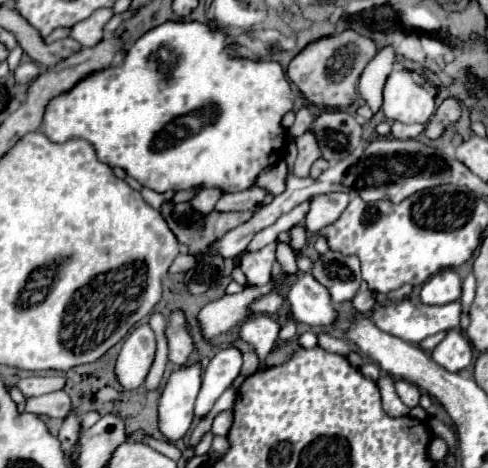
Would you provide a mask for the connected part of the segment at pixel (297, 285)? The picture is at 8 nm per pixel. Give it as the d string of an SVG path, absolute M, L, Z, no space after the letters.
M309 272L297 276L287 286L285 296L293 318L309 326L327 326L335 322L337 310L329 300L329 292L309 276Z

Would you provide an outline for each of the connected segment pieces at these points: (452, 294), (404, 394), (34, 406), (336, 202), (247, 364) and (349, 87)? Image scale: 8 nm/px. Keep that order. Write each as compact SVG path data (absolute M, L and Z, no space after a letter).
M447 268L429 278L419 294L425 304L449 304L461 298L461 278L455 270Z
M397 380L395 382L395 390L399 394L399 398L409 406L409 408L415 408L419 406L419 388L407 380Z
M67 392L43 394L37 398L29 398L25 410L39 416L49 416L49 418L65 418L71 410L71 398Z
M331 192L321 194L311 200L311 208L305 218L305 228L311 234L321 232L325 226L333 224L349 204L349 194L345 192Z
M247 352L247 354L243 354L243 370L241 370L241 374L243 376L251 376L257 368L259 368L259 356L255 354L255 352Z
M345 30L337 36L321 38L309 44L291 60L287 76L291 82L297 84L309 104L315 104L319 108L347 108L357 98L357 84L361 72L375 54L377 48L369 38L357 34L355 30Z

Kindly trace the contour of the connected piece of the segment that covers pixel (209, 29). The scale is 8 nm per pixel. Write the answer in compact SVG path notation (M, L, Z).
M165 22L165 24L149 30L147 34L143 34L131 46L131 50L127 52L127 56L125 56L125 60L123 60L123 64L119 68L107 68L105 72L95 72L93 76L87 76L85 80L81 80L73 90L53 98L49 102L49 108L45 110L45 116L43 116L43 134L51 142L59 142L59 144L67 142L67 140L73 140L73 138L87 140L93 146L99 162L123 168L141 186L151 188L155 192L187 190L187 188L195 188L195 186L203 186L203 188L219 186L225 192L237 192L237 190L251 188L255 178L257 178L257 174L265 166L275 164L277 160L281 160L285 156L287 136L285 136L285 130L281 126L281 118L285 116L285 112L293 110L293 100L289 98L291 86L289 86L289 80L287 80L283 68L277 62L235 58L235 56L231 56L225 40L227 38L225 38L223 30L217 30L215 26L201 24L201 22Z

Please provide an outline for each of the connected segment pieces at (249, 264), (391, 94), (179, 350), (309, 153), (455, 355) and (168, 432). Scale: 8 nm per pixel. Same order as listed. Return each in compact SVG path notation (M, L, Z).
M271 242L263 250L245 254L241 260L241 270L249 278L251 284L267 284L271 280L271 264L275 262L277 244Z
M393 70L383 90L383 112L403 124L427 124L435 114L435 96L437 92L421 88L411 72Z
M173 310L167 316L165 336L167 336L167 346L169 346L169 360L179 366L187 364L193 350L193 340L187 332L187 320L185 320L183 310Z
M305 132L297 138L297 160L291 168L291 174L297 178L307 178L311 164L321 158L321 152L317 148L317 140L311 132Z
M451 330L445 340L433 350L433 360L447 372L459 372L467 368L471 364L471 358L469 340L457 330Z
M199 360L171 372L159 400L159 420L161 420L159 428L169 442L175 442L187 434L193 422L193 404L199 386L201 386Z

